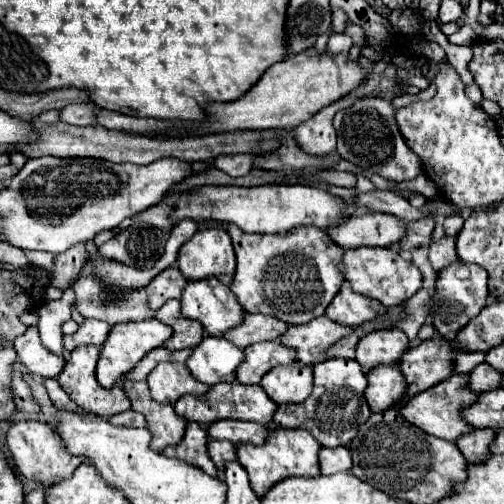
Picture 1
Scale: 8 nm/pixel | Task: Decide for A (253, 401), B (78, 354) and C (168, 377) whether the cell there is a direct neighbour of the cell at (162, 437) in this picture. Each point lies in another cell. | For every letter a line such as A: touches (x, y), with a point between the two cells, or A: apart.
A: touches (178, 414)
B: touches (126, 395)
C: touches (155, 399)

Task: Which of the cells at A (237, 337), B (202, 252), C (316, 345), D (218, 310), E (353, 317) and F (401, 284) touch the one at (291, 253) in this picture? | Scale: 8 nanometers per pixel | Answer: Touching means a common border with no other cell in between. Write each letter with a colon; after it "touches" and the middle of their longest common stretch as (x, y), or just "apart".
A: touches (268, 315)
B: touches (232, 247)
C: touches (306, 322)
D: touches (236, 299)
E: touches (333, 297)
F: touches (340, 263)

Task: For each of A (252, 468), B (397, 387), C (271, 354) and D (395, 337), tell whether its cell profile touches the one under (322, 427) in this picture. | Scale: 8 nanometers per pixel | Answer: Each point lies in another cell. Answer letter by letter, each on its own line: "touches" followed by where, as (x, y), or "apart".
A: touches (302, 429)
B: touches (364, 392)
C: apart
D: touches (359, 364)

